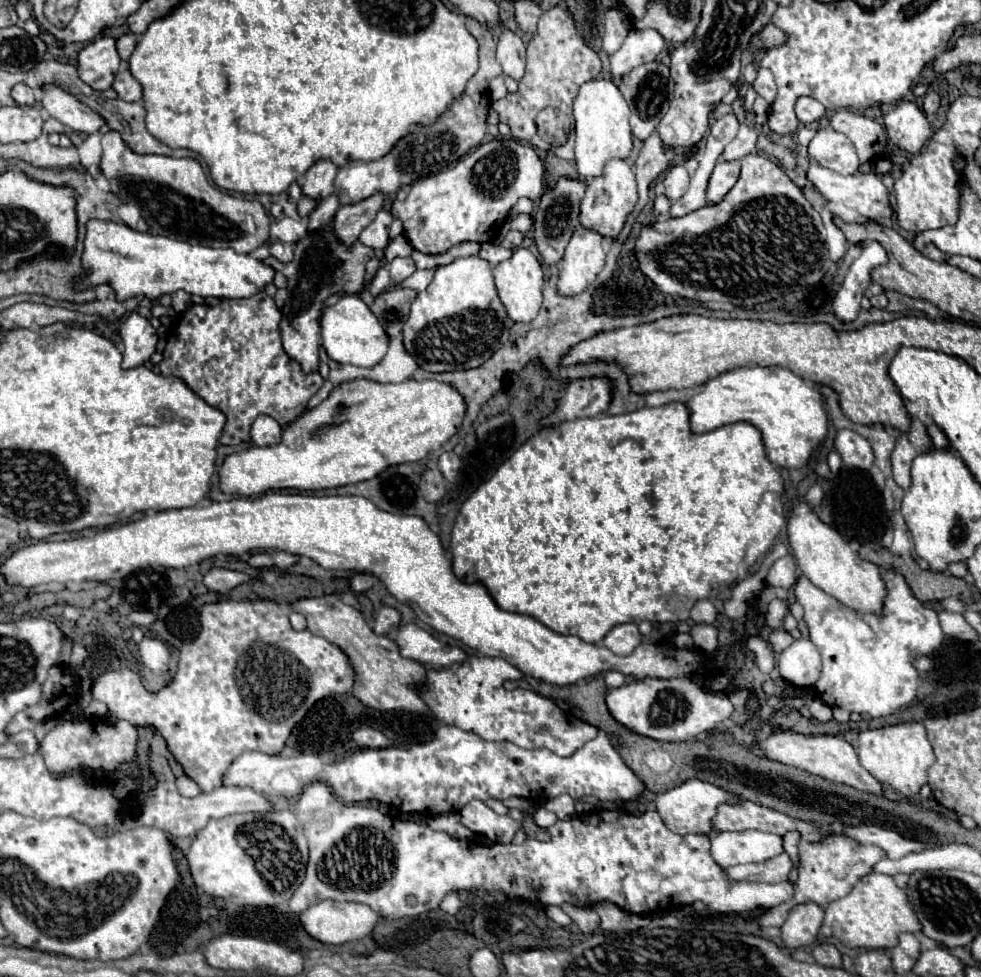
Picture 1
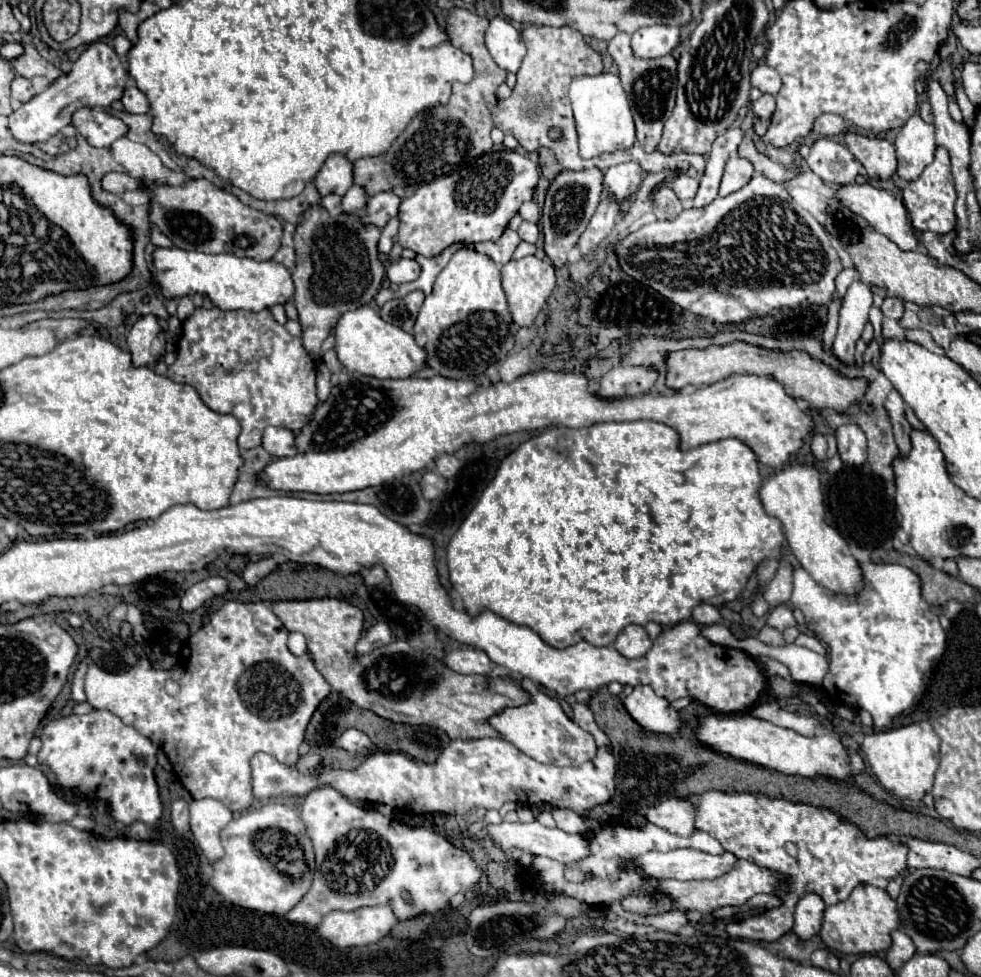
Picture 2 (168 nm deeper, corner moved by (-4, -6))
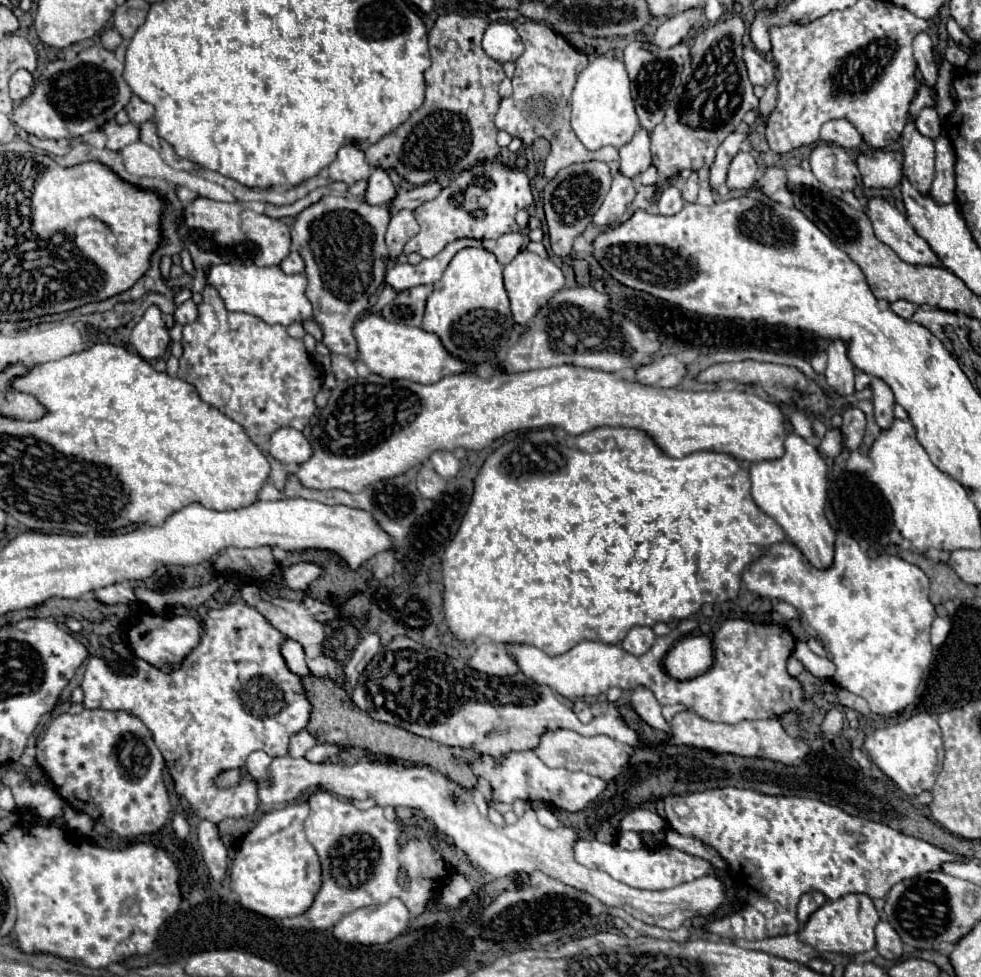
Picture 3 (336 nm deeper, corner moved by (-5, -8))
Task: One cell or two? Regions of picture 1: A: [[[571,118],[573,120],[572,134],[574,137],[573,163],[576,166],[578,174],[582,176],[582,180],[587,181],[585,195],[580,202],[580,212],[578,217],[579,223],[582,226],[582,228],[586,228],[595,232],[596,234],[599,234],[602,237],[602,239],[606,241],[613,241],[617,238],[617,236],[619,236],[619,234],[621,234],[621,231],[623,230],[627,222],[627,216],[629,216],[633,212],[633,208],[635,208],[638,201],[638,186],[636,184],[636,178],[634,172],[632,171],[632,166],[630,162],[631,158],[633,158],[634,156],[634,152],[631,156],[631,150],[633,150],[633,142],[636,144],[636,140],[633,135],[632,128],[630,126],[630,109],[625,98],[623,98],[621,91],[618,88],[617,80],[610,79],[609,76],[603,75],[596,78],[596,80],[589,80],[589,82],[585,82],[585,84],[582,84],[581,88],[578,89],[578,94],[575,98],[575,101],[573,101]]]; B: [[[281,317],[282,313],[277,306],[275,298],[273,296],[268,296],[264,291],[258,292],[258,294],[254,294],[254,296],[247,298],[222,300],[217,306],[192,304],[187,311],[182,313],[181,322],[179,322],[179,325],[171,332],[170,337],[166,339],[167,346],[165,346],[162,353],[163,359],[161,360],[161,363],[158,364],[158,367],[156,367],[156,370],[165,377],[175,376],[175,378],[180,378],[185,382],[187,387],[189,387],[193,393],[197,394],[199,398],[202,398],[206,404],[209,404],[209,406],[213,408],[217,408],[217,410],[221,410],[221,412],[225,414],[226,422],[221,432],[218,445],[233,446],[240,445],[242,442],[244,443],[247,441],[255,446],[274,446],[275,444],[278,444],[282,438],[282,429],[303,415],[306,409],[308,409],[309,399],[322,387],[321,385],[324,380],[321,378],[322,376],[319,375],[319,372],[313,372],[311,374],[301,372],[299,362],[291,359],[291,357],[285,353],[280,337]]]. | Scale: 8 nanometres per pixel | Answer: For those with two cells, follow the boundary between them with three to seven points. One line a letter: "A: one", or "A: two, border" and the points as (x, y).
A: two, border (629, 160), (613, 158), (604, 166), (600, 175), (586, 180)
B: two, border (282, 428), (270, 415), (260, 414), (249, 428), (249, 441)

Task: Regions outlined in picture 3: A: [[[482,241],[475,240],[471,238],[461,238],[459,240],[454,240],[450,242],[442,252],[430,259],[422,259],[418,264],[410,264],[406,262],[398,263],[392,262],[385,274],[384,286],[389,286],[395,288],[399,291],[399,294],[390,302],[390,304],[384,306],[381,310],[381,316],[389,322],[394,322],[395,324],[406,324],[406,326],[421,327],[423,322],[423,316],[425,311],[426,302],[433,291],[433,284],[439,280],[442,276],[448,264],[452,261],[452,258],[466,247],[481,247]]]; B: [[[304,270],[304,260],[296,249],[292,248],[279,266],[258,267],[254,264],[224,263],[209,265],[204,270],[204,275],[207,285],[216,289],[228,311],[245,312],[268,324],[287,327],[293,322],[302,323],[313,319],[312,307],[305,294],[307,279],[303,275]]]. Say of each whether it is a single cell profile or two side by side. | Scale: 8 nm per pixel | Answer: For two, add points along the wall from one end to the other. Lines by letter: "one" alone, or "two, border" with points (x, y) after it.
A: two, border (432, 285), (415, 285), (399, 291)
B: two, border (278, 267), (285, 273), (302, 273)

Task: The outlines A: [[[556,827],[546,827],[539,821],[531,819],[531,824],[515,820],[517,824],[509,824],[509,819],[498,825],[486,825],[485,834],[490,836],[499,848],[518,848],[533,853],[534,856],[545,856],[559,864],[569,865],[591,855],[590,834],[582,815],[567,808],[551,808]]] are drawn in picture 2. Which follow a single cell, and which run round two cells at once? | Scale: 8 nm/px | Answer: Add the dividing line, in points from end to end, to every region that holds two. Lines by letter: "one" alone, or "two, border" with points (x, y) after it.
A: two, border (555, 827), (569, 833), (588, 833)

